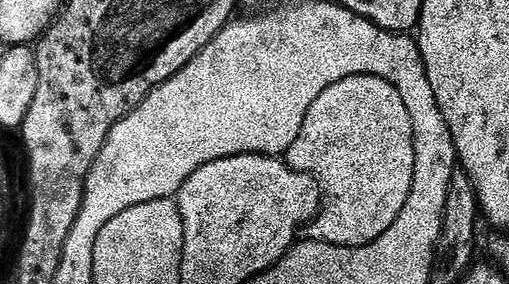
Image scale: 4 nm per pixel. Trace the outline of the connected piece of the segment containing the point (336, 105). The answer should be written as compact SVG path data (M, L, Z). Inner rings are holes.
M352 75L332 83L308 109L302 130L284 161L300 173L310 173L320 186L320 212L303 229L305 239L339 248L372 244L388 232L412 194L414 140L409 108L392 83L374 75Z

